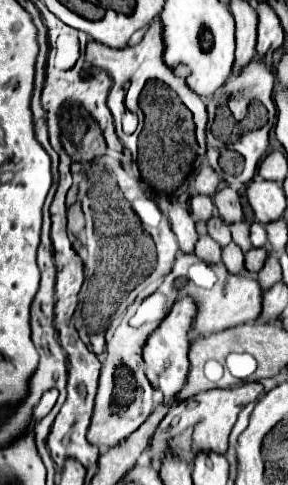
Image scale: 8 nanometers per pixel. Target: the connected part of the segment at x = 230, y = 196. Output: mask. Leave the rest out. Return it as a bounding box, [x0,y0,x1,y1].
[213,185,243,225]

